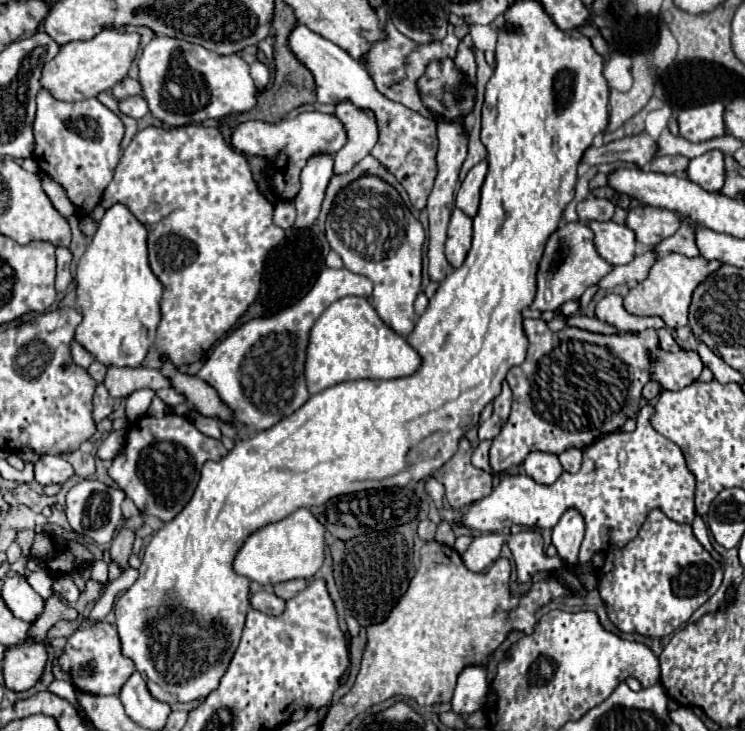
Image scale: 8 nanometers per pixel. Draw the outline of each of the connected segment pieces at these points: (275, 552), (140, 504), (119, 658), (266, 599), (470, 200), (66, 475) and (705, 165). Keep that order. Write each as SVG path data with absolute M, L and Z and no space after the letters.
M298 508L290 516L270 522L252 532L236 554L234 570L258 584L278 584L286 580L310 580L324 562L324 526L310 514L308 508Z
M170 412L162 418L142 416L128 428L124 448L112 460L108 474L128 494L140 512L168 522L180 514L192 498L202 464L206 460L220 460L226 454L228 450L220 440L202 434L186 416Z
M96 622L86 628L78 628L66 642L58 664L64 672L72 676L72 684L78 690L84 690L88 694L118 694L120 686L128 680L128 674L134 672L132 660L122 656L120 650L120 638L112 624L108 622Z
M256 592L250 596L250 604L252 608L272 616L278 616L284 610L284 600L278 598L274 592Z
M486 160L476 164L468 172L466 180L462 182L462 186L460 186L458 194L456 194L456 208L460 208L470 218L476 216L476 210L478 210L478 204L480 204L480 188L482 188L486 170L488 170L488 162Z
M42 454L34 464L34 474L36 482L46 486L46 484L64 484L74 476L74 470L66 458Z
M712 150L704 156L690 160L686 174L700 188L708 192L720 192L724 186L724 154L720 150Z

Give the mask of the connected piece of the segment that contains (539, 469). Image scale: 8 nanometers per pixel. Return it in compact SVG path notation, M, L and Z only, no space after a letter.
M532 452L524 460L524 472L540 484L552 484L562 474L562 464L556 454Z

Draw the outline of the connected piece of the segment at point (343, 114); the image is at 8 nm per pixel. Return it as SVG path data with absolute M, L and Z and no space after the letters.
M340 102L334 116L342 122L348 136L346 146L334 154L334 174L346 174L370 154L378 140L378 126L368 110L360 110L350 102Z

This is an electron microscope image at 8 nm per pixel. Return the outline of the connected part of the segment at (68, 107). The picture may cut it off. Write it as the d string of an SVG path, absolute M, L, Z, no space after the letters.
M40 90L38 94L38 112L34 120L34 138L36 148L34 156L42 172L54 178L64 186L68 200L82 214L78 216L80 232L86 238L96 234L98 222L88 216L100 202L106 186L114 176L114 168L120 160L120 142L124 136L122 120L110 112L96 98L80 100L80 102L62 102L52 98L48 90Z

